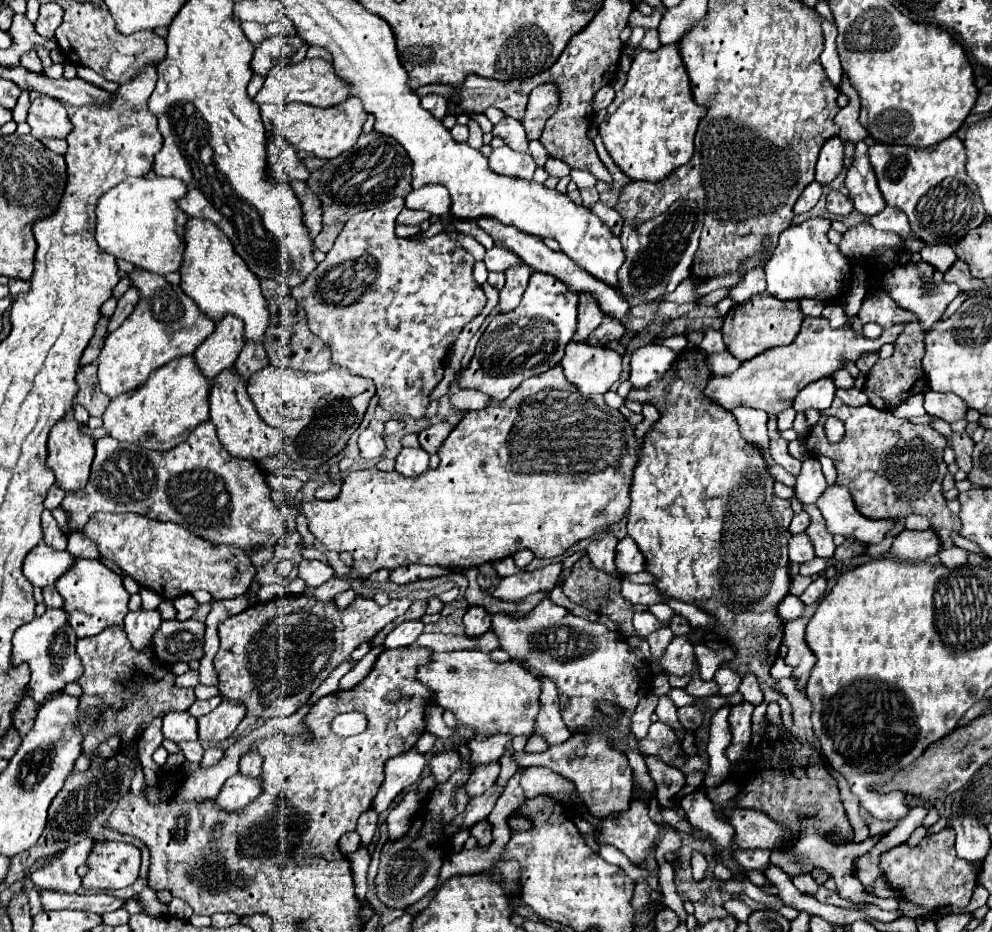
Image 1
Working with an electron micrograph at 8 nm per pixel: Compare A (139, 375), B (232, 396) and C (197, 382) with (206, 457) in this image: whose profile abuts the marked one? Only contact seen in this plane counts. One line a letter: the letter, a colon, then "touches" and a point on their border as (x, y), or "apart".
A: apart
B: touches (225, 448)
C: touches (156, 449)

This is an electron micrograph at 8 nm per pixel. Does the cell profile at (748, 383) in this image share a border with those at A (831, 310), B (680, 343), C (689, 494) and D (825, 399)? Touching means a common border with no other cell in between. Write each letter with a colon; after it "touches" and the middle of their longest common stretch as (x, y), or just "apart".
A: touches (831, 324)
B: apart
C: touches (712, 399)
D: touches (808, 385)

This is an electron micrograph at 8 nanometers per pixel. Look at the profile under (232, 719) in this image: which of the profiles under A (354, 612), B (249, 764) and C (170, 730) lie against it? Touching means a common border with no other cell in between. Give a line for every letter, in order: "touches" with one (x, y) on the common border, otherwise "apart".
A: touches (238, 702)
B: apart
C: touches (197, 730)

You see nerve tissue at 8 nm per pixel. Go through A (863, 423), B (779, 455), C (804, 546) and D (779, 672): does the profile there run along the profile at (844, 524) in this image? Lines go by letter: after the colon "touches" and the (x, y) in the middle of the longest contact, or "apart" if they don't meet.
A: touches (857, 509)
B: apart
C: apart
D: apart

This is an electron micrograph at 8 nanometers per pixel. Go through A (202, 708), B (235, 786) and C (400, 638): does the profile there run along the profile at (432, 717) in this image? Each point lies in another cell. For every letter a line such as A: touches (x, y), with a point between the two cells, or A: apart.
A: apart
B: apart
C: apart

